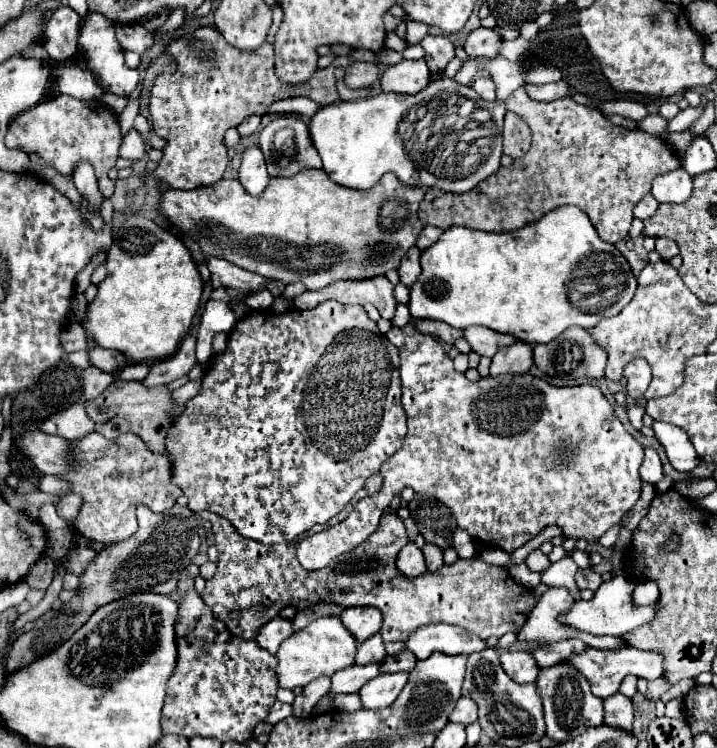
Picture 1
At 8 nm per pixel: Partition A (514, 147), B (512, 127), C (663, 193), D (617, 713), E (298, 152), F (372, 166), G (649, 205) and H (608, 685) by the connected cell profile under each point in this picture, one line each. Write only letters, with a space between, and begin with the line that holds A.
A B
C
D
E
F
G
H

